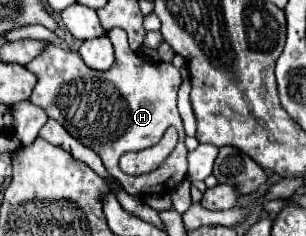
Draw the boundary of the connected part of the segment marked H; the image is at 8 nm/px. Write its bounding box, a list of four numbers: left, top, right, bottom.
[26,28,188,194]

